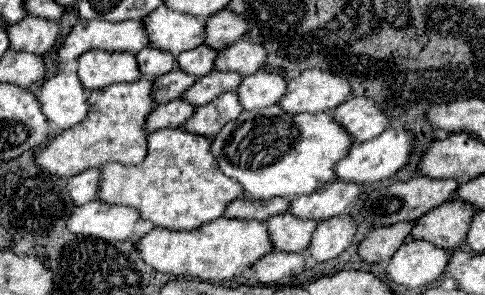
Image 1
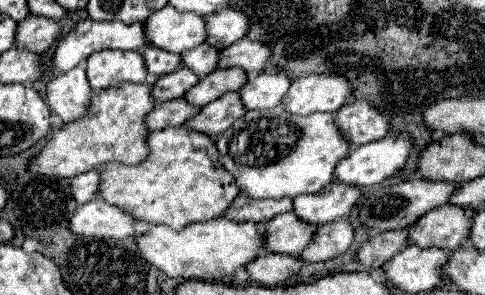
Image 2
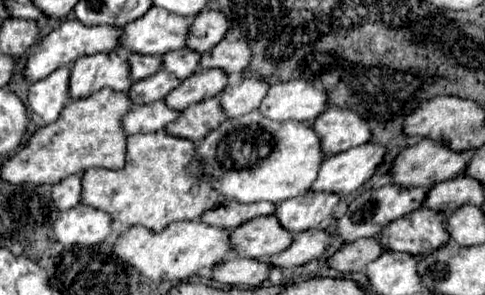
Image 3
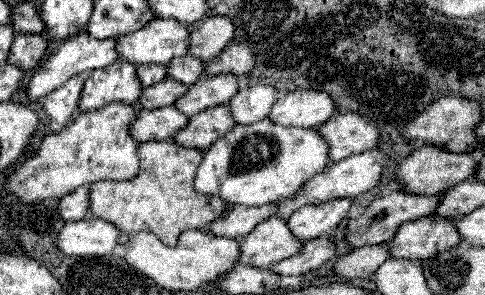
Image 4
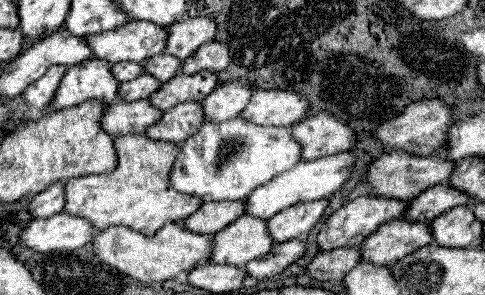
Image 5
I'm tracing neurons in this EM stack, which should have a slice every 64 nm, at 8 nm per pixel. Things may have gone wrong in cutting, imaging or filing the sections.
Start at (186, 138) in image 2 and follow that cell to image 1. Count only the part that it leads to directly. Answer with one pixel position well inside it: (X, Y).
(178, 186)

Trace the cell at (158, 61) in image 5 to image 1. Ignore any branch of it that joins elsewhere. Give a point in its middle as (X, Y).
(198, 62)

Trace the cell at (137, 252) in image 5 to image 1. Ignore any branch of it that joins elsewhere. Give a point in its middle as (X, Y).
(216, 251)

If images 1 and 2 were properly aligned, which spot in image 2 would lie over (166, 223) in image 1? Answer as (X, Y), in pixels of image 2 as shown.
(177, 221)

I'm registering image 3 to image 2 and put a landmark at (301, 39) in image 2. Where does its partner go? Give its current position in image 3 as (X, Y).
(288, 39)

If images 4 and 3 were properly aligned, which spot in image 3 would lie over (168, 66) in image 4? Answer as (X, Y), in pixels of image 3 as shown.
(153, 59)

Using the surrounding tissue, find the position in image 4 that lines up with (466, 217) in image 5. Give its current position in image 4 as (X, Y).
(483, 216)

